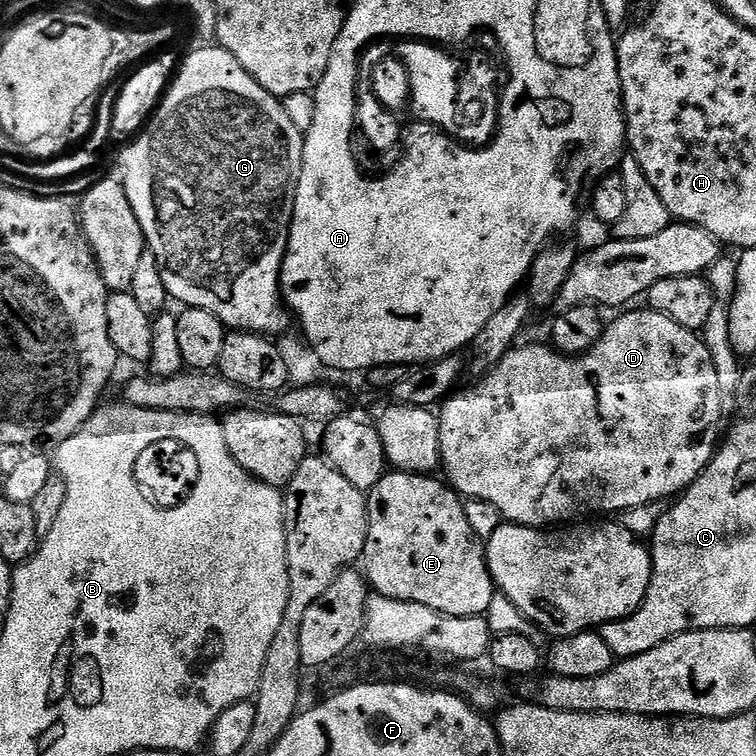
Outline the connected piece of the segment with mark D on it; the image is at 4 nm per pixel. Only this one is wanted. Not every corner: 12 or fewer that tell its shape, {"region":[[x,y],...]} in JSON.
{"region":[[625,311],[438,408],[447,483],[542,529],[675,498],[722,436],[697,333]]}

